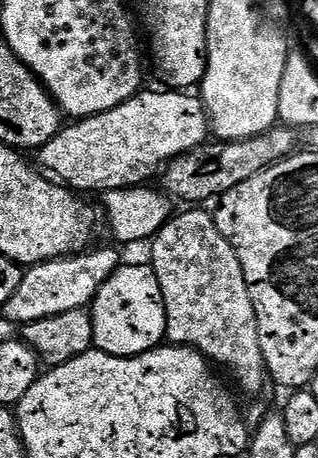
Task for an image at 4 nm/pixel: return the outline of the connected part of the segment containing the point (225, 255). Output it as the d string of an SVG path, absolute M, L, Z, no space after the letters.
M194 206L186 210L190 212L182 212L179 216L178 213L171 215L152 240L154 249L148 260L160 282L166 311L166 340L174 346L198 349L215 365L223 364L244 391L258 392L262 383L267 383L268 373L264 354L260 350L256 310L248 294L248 282L244 282L244 270L240 266L236 250L232 250L224 234L220 234L213 215L209 211L201 212L202 210L201 207Z

